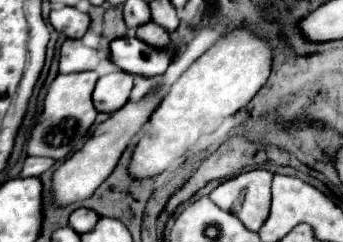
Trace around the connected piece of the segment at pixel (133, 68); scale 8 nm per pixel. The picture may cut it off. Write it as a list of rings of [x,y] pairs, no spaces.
[[[134,36],[112,40],[110,54],[112,54],[112,62],[120,70],[146,78],[164,74],[170,64],[168,52],[152,52],[152,48],[146,48],[146,44],[136,40]]]

